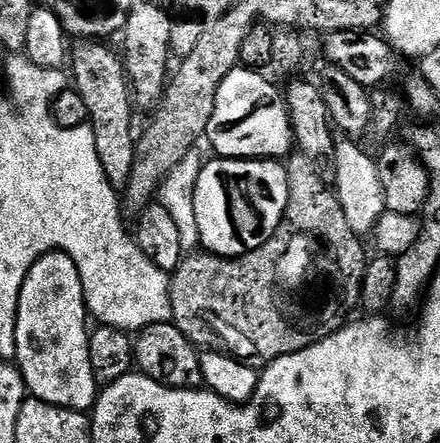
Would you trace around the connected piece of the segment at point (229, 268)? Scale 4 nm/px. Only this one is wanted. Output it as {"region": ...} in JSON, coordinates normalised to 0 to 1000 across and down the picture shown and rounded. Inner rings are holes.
{"region":[[[680,334],[655,350],[645,379],[657,449],[648,492],[616,542],[541,582],[502,582],[473,569],[432,571],[389,619],[384,666],[398,734],[427,763],[445,765],[448,718],[468,727],[477,758],[502,761],[511,770],[509,788],[548,813],[618,813],[714,781],[786,734],[798,718],[793,707],[814,698],[820,677],[834,571],[820,549],[827,544],[798,524],[798,506],[780,488],[780,460],[770,460],[764,427],[739,413],[741,395]]]}

